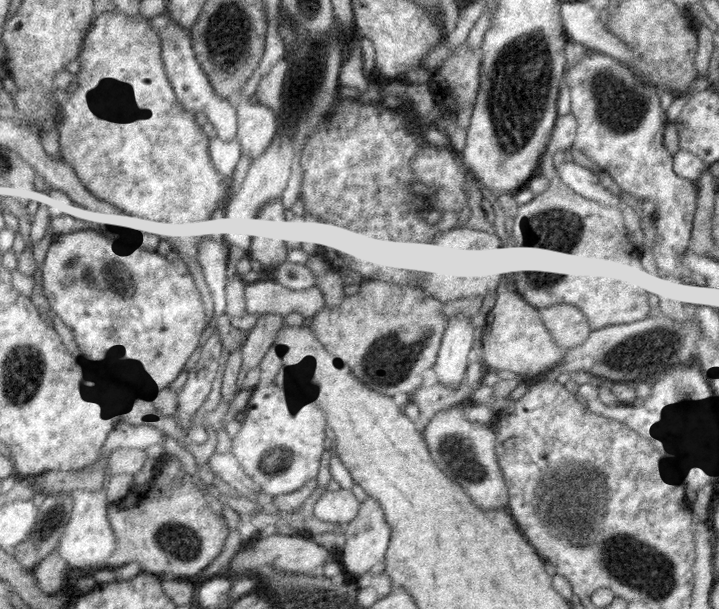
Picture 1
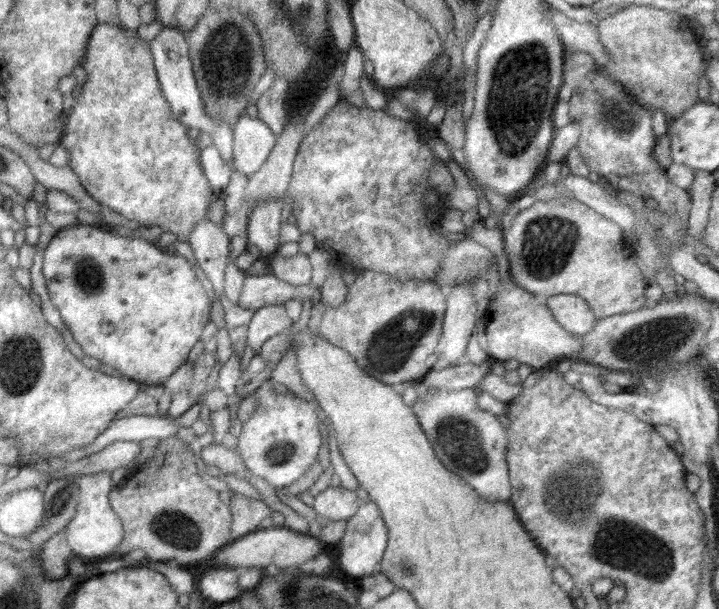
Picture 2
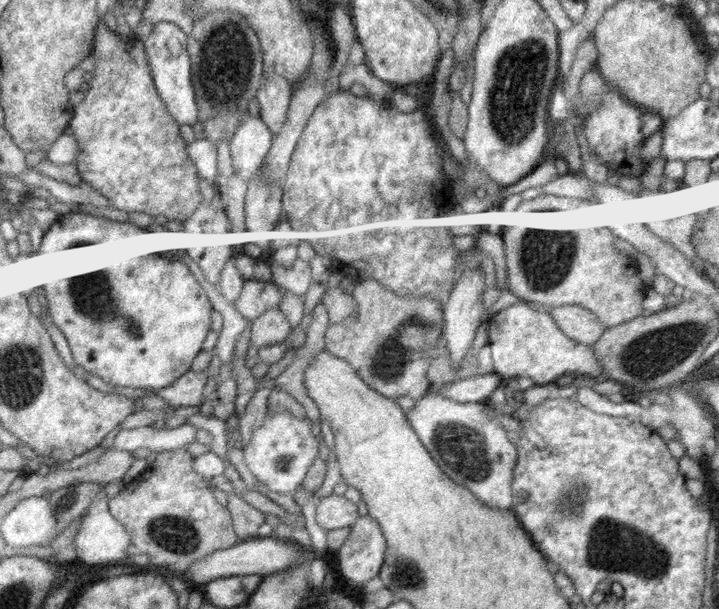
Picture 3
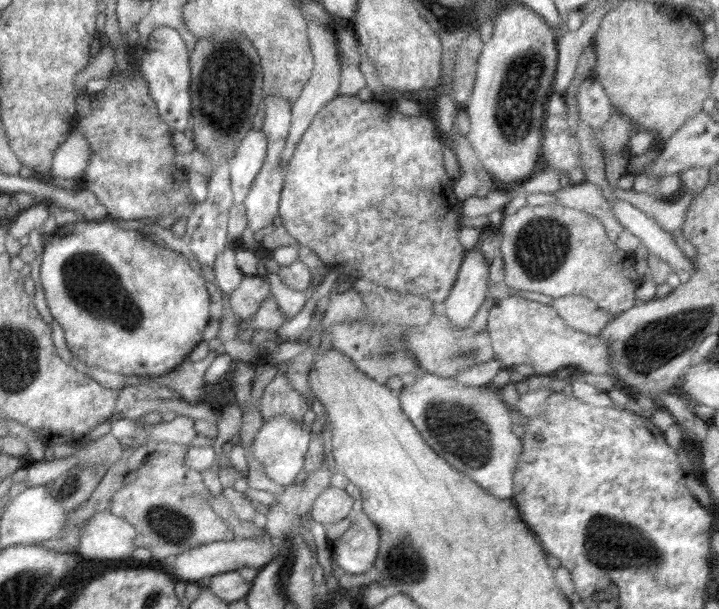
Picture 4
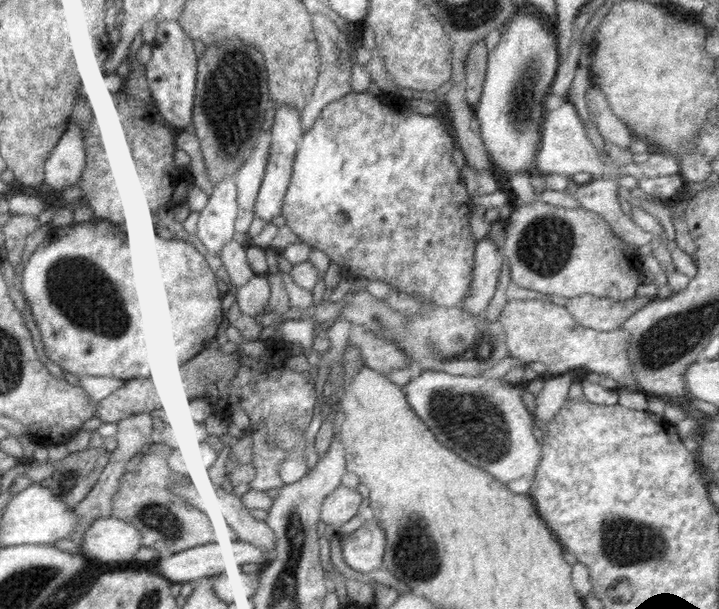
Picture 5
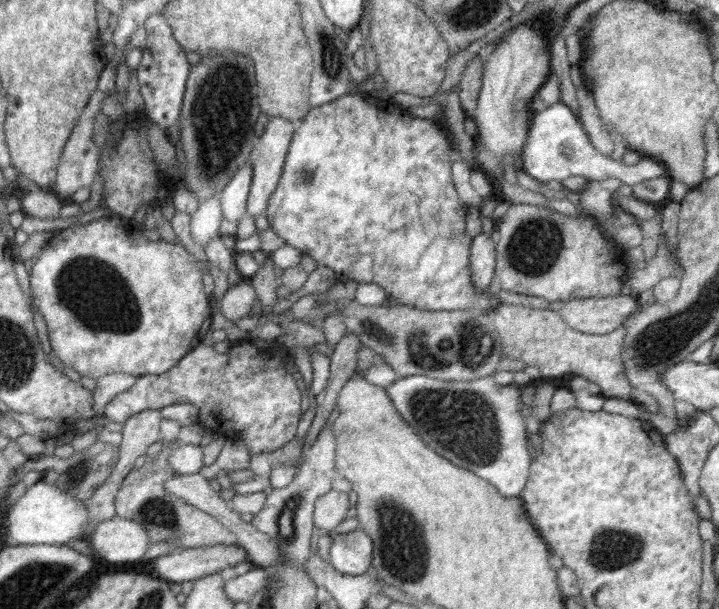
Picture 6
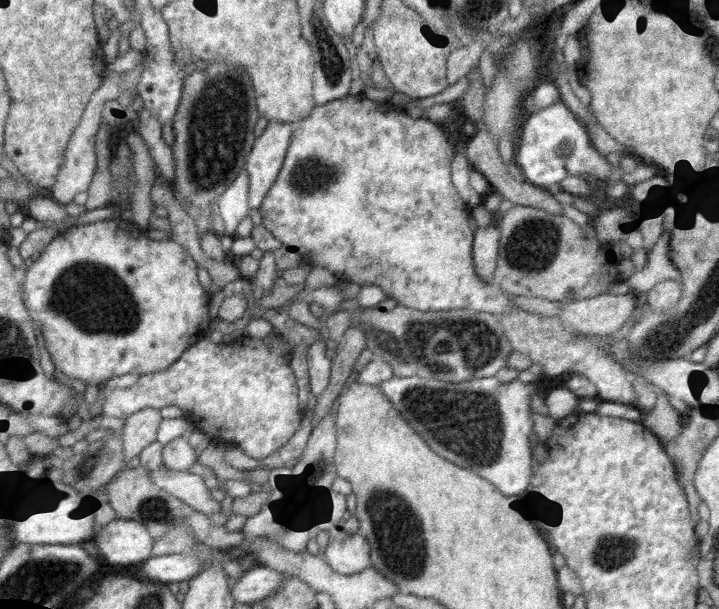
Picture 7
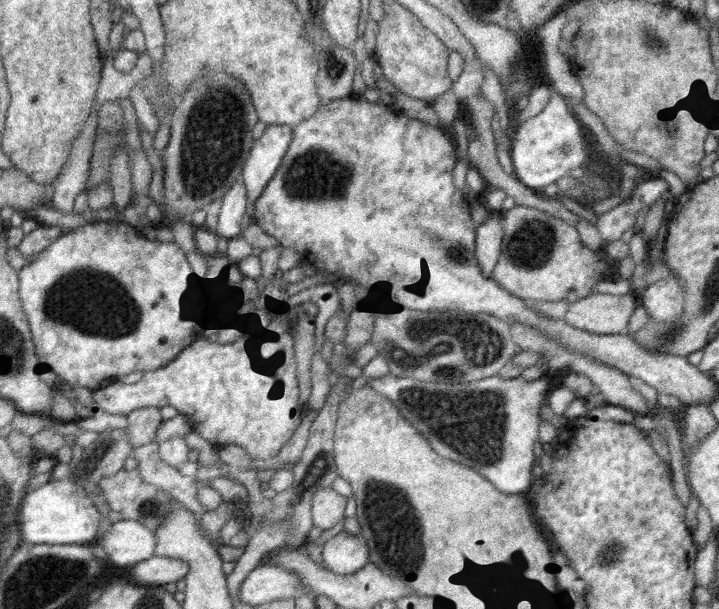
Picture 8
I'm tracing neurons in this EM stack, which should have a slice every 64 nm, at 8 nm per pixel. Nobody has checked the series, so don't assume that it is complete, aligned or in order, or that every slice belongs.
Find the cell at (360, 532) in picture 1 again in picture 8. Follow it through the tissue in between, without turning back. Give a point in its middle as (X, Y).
(346, 554)

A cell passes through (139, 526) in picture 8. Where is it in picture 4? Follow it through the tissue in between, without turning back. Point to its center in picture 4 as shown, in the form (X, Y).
(106, 536)

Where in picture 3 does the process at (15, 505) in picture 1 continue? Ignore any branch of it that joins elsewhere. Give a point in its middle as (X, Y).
(31, 523)

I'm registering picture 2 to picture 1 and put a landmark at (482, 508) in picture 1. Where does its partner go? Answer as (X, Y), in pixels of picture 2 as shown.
(483, 503)

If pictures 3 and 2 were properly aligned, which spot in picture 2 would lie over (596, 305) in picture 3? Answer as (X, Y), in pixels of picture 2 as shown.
(594, 295)

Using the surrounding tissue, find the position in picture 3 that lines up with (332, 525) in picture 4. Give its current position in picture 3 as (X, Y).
(333, 533)

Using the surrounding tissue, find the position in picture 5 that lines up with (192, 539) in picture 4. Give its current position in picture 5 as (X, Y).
(189, 540)

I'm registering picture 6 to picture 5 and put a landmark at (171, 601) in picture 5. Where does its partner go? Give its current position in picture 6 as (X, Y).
(174, 600)

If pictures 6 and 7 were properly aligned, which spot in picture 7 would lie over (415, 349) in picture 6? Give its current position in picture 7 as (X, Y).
(415, 349)

